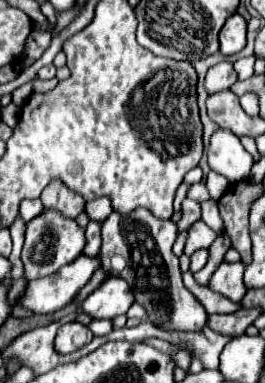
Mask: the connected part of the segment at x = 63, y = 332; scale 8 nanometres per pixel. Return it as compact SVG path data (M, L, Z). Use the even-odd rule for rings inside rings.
M72 321L72 323L66 323L58 329L58 335L56 335L56 349L58 353L74 353L78 351L82 345L90 343L92 341L92 331L78 323L78 321Z

